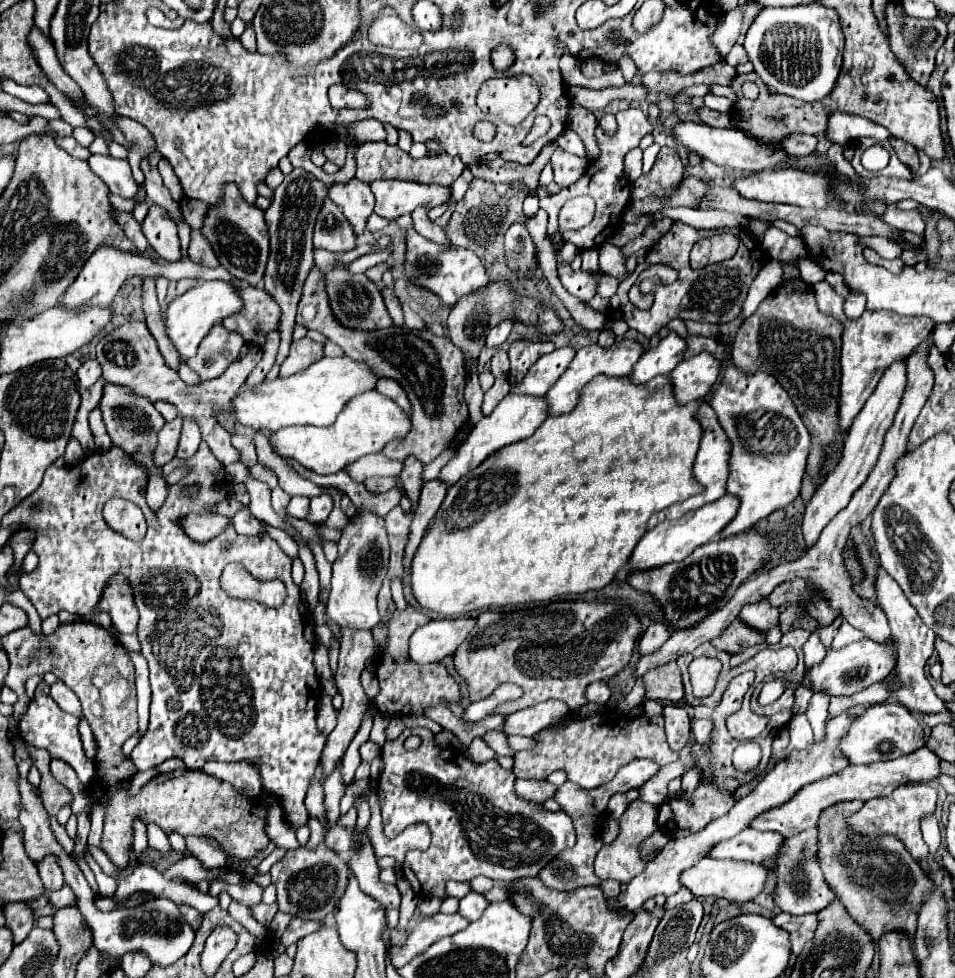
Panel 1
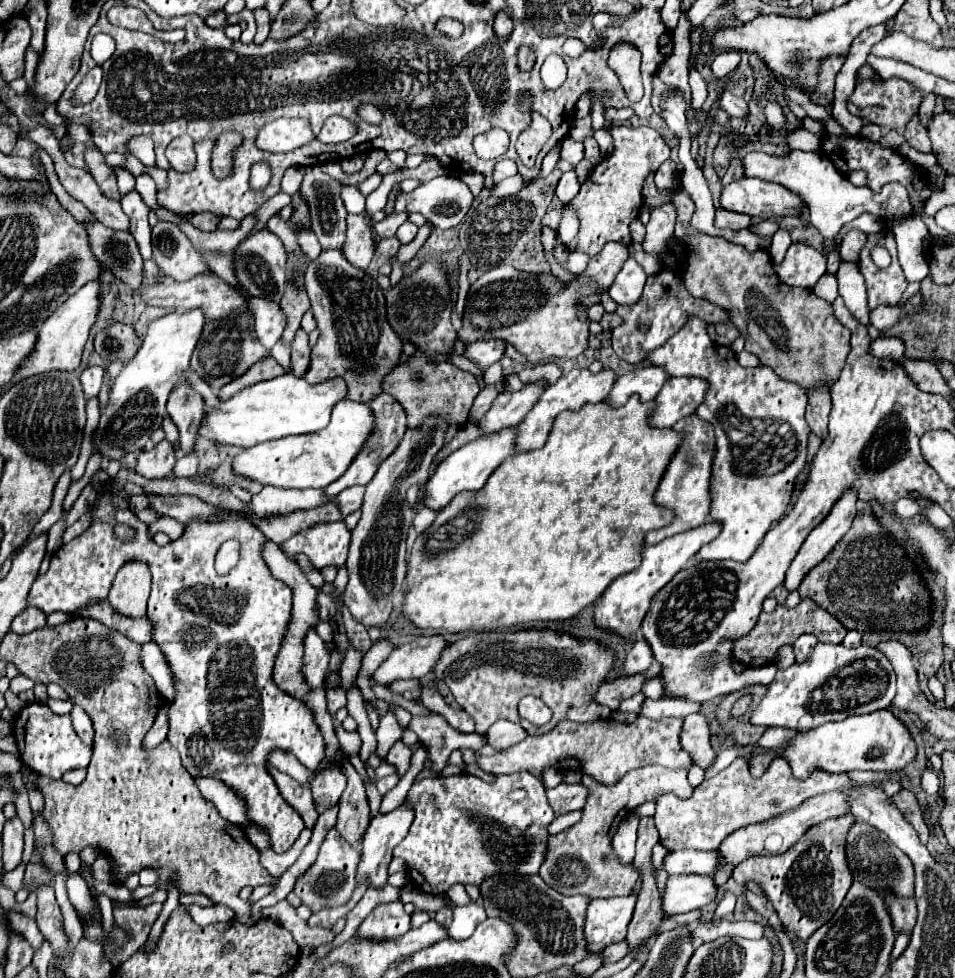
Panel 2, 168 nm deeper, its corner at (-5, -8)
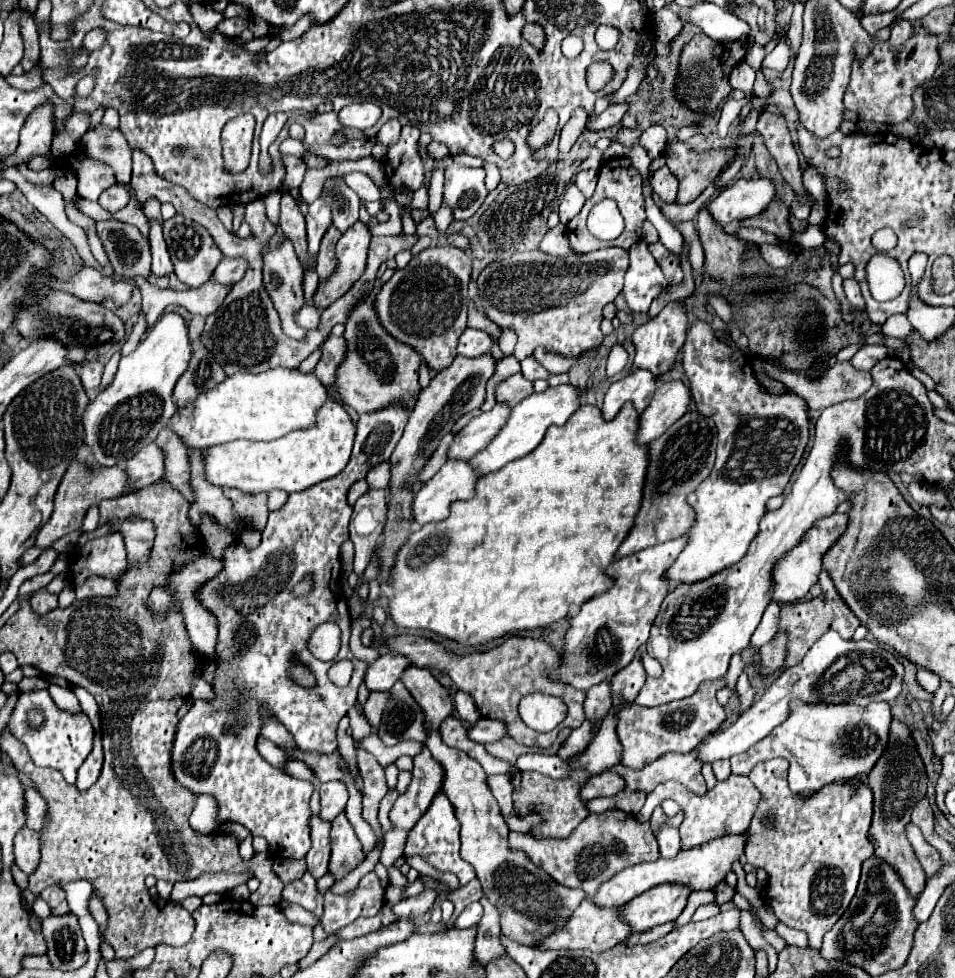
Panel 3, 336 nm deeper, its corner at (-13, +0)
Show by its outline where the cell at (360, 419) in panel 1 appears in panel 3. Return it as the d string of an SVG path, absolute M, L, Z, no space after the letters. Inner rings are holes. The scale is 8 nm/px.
M328 398L316 412L316 422L310 428L294 430L272 442L228 442L202 450L202 464L206 480L214 486L236 488L244 494L260 494L270 490L284 490L286 494L302 492L322 480L328 480L344 470L352 454L356 428L336 400Z

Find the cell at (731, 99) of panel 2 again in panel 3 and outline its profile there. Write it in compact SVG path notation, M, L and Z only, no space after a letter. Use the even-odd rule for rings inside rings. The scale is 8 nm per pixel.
M764 110L758 122L758 132L762 134L762 140L768 152L776 158L784 180L794 188L798 198L804 200L804 186L802 186L802 172L798 166L798 154L792 146L790 130L786 126L784 116L770 114L768 110Z

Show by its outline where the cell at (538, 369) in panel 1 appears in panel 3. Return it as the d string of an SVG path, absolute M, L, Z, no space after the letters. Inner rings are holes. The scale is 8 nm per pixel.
M496 404L490 412L484 412L476 418L472 418L452 440L448 448L448 460L468 460L472 454L480 452L482 446L488 446L488 442L498 434L500 426L504 426L504 418L508 418L508 406Z

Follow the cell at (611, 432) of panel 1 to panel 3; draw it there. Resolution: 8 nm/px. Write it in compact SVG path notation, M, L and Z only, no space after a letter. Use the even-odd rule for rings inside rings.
M632 404L624 406L622 412L606 422L596 406L580 406L572 418L564 426L550 426L544 440L524 458L508 462L504 468L500 468L496 474L488 474L476 482L476 494L470 500L460 500L452 504L452 512L444 522L422 526L418 532L414 532L406 544L398 550L396 562L392 566L392 574L388 578L390 596L388 596L388 612L396 626L408 628L408 630L430 630L438 636L444 636L448 640L464 642L470 646L480 646L486 642L492 642L496 638L502 638L516 630L532 630L532 628L546 627L548 624L562 620L572 610L580 608L584 602L594 598L596 594L602 594L612 586L612 580L604 576L604 570L608 564L614 562L614 554L624 540L624 534L632 528L632 518L636 516L636 510L640 510L640 494L644 488L644 470L648 468L648 458L644 458L646 446L636 446L632 442L636 432L636 418L638 412L632 408Z

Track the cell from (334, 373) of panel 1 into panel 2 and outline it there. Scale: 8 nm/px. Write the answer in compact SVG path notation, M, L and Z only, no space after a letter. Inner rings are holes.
M288 372L278 378L258 382L242 390L240 394L234 394L218 408L208 410L204 428L200 428L200 436L210 438L212 442L248 448L290 434L318 432L324 426L328 426L336 402L344 400L346 396L348 396L348 386L342 376L324 380L320 384L310 384L304 378L296 378L292 372Z

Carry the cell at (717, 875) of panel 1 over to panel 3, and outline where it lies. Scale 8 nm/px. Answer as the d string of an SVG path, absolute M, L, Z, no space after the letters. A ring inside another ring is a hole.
M656 886L620 908L620 920L630 926L630 934L646 932L658 924L672 922L688 902L690 890L682 886Z

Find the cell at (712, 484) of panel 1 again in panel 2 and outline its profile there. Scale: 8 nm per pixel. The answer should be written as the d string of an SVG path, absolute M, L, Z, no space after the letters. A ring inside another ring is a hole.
M692 414L692 416L676 422L674 428L680 432L686 432L686 438L684 438L680 450L674 454L672 462L668 464L664 478L660 480L660 486L656 492L656 502L660 502L660 506L672 508L676 512L676 520L660 530L648 532L646 544L656 544L672 534L702 526L710 518L710 508L712 508L710 478L712 478L712 458L714 458L714 442L716 442L712 424L708 424L706 420Z

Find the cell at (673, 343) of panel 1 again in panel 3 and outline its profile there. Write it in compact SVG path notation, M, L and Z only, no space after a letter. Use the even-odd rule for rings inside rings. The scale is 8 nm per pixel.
M648 370L632 372L608 388L602 406L602 418L606 420L616 418L616 414L628 402L634 404L636 412L642 412L646 410L654 392L656 392L656 378L648 374Z

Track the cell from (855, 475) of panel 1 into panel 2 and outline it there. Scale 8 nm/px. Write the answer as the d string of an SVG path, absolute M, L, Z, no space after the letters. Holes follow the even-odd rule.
M856 488L844 490L844 494L836 500L824 522L816 526L812 534L808 534L808 538L802 544L802 550L796 554L794 562L786 572L784 584L790 592L800 586L806 572L812 570L816 564L820 564L832 552L838 540L850 530L852 520L856 516L856 500L858 500Z

